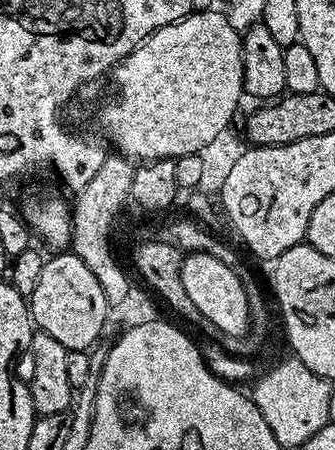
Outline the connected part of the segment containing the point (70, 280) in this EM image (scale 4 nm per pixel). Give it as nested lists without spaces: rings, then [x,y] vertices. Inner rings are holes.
[[[59,252],[44,261],[41,277],[37,279],[37,288],[33,288],[29,295],[29,309],[32,323],[53,336],[53,340],[59,341],[67,351],[90,351],[98,343],[95,341],[109,313],[105,292],[101,292],[97,276],[93,276],[93,272],[81,264],[74,252]]]

